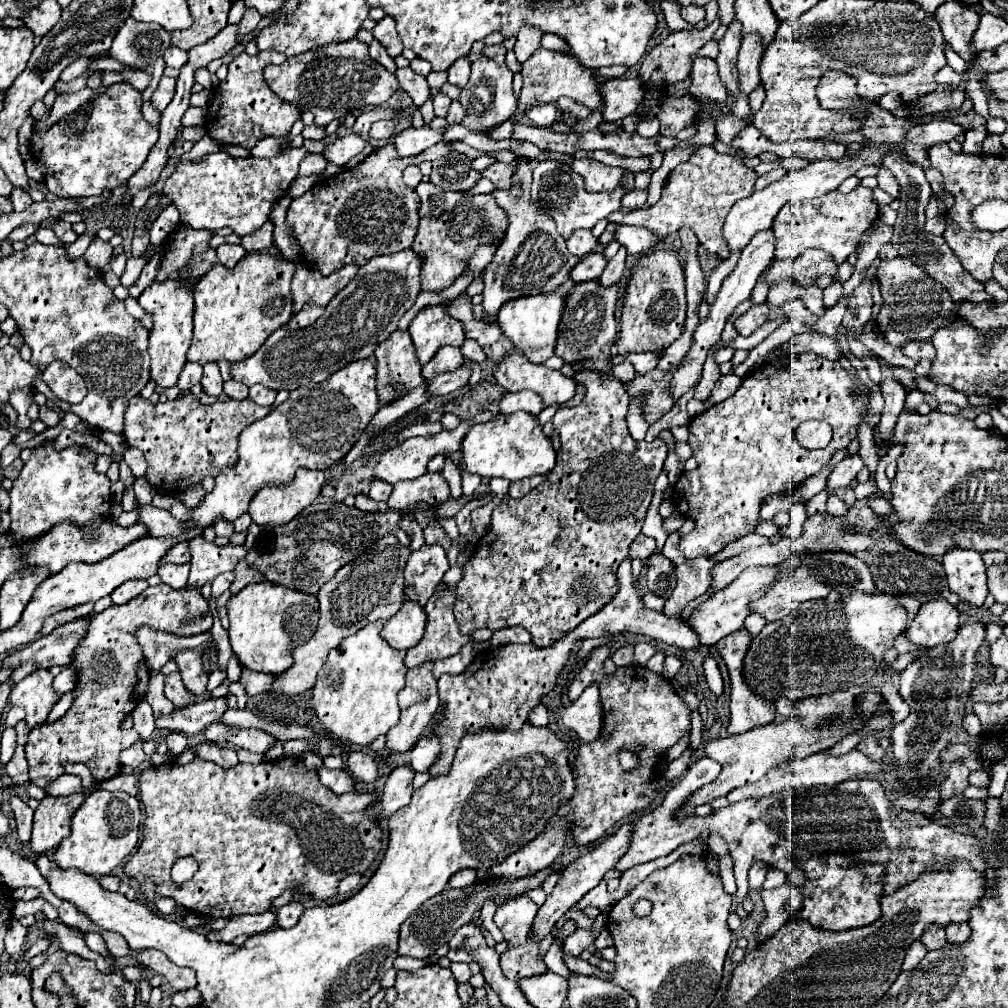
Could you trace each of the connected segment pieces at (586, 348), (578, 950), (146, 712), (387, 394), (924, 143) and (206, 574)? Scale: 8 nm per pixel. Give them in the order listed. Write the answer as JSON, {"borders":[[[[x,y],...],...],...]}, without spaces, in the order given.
{"borders":[[[[588,280],[588,282],[578,282],[570,294],[566,296],[564,310],[562,310],[562,320],[558,326],[558,340],[556,340],[556,356],[560,356],[564,362],[586,362],[590,370],[598,370],[604,376],[610,376],[610,348],[616,340],[616,320],[614,320],[614,310],[616,310],[616,300],[618,300],[618,290],[620,284],[612,286],[602,286],[600,280]]],[[[576,930],[564,942],[564,952],[570,956],[580,956],[590,944],[594,944],[594,936],[588,930]]],[[[142,700],[142,702],[136,706],[136,710],[132,712],[132,720],[134,720],[134,726],[132,726],[132,728],[140,734],[140,740],[146,742],[146,740],[152,736],[152,732],[154,732],[152,706],[150,706],[146,700]]],[[[394,332],[384,340],[384,344],[378,344],[374,356],[378,362],[376,390],[382,404],[396,400],[400,394],[406,394],[426,382],[420,374],[422,366],[416,360],[408,332]]],[[[938,118],[926,124],[916,124],[906,134],[906,144],[902,146],[902,154],[906,154],[908,160],[926,168],[930,166],[928,150],[938,142],[948,142],[956,138],[960,132],[962,132],[960,126],[946,120],[938,120]]],[[[196,536],[190,542],[190,578],[186,588],[202,588],[206,582],[212,582],[218,574],[228,572],[236,566],[238,560],[244,558],[244,546],[216,546],[212,542],[204,542],[202,536]]]]}

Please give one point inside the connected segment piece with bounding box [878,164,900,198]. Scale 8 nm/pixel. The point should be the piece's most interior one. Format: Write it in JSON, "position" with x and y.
{"position":[886,181]}

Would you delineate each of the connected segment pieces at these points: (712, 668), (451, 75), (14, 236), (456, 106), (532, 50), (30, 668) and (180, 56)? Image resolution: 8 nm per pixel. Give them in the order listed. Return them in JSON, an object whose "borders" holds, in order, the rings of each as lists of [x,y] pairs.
{"borders":[[[[708,654],[706,660],[704,660],[704,676],[706,676],[706,682],[710,686],[710,690],[720,696],[722,690],[724,690],[724,684],[722,684],[722,676],[720,676],[720,670],[718,670],[718,662],[714,658],[714,654]]],[[[462,56],[460,60],[456,60],[450,68],[448,68],[448,82],[458,86],[458,88],[464,88],[464,84],[468,82],[468,76],[470,76],[470,60],[466,56]]],[[[24,224],[14,228],[6,240],[8,240],[10,244],[14,244],[16,240],[26,240],[26,238],[28,238],[30,234],[34,234],[36,230],[38,230],[38,228],[36,228],[36,224]]],[[[454,100],[454,102],[450,104],[450,108],[448,108],[448,114],[446,114],[446,120],[448,120],[448,124],[460,124],[460,120],[462,120],[462,114],[464,114],[464,108],[462,108],[462,104],[460,104],[458,100]]],[[[524,28],[524,32],[520,32],[514,46],[514,54],[518,62],[526,62],[530,56],[534,56],[540,50],[540,38],[542,32],[538,28]]],[[[27,662],[26,664],[20,666],[16,670],[14,670],[10,676],[13,681],[13,685],[17,684],[20,680],[37,670],[38,667],[32,662]]],[[[170,46],[166,50],[166,54],[164,54],[166,66],[172,66],[172,68],[182,68],[186,64],[186,58],[188,58],[188,54],[184,50],[180,50],[180,48],[174,48],[174,46]]]]}

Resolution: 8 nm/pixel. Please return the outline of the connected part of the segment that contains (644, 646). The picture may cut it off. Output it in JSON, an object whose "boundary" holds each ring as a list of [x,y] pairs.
{"boundary":[[[640,642],[634,646],[634,664],[636,666],[646,666],[646,662],[654,656],[656,648],[650,642]]]}

